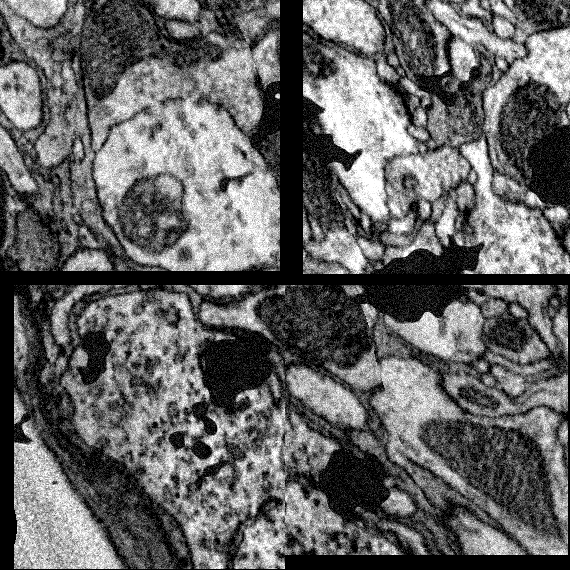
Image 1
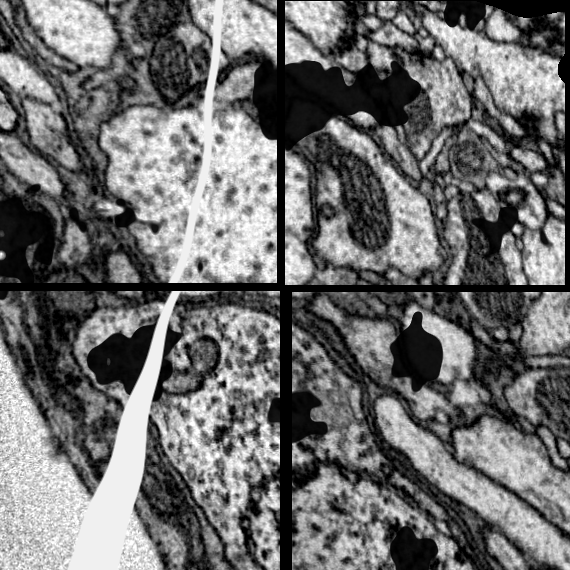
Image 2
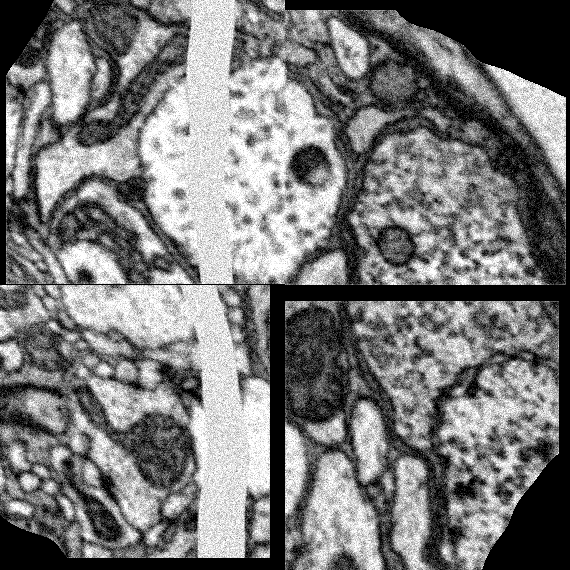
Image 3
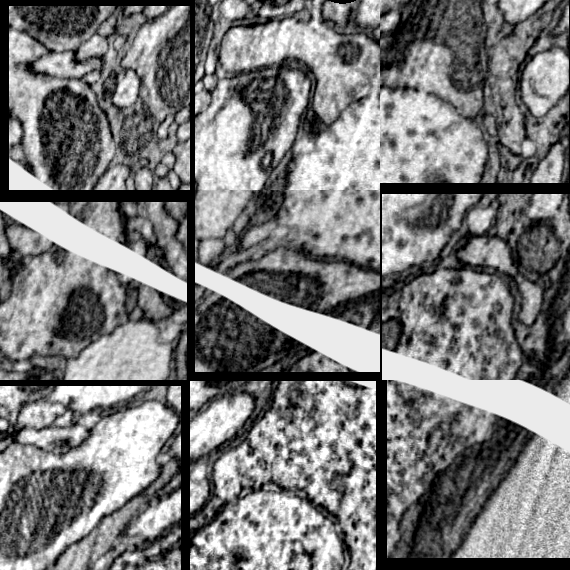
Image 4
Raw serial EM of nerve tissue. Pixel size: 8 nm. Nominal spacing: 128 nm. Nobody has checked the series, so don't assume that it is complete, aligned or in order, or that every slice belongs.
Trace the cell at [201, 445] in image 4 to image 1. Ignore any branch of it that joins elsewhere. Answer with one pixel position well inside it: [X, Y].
[329, 399]

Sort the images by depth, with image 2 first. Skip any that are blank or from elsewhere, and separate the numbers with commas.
2, 3, 4, 1

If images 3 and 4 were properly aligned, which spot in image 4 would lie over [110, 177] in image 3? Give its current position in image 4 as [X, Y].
[313, 98]

